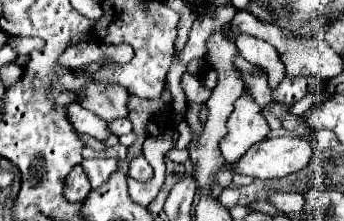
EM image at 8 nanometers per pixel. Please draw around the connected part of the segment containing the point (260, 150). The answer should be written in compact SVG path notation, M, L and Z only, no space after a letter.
M277 137L263 139L251 145L245 157L229 169L231 175L251 175L257 179L273 179L295 173L311 159L311 145L299 137Z

